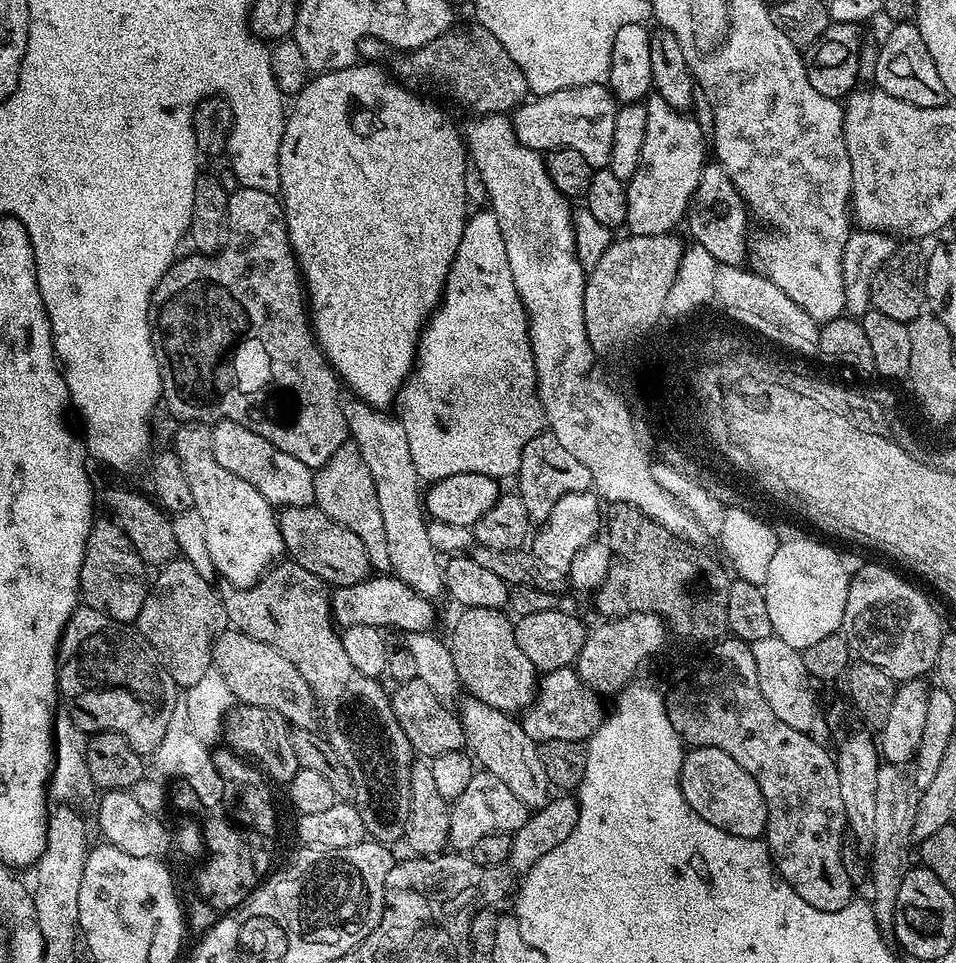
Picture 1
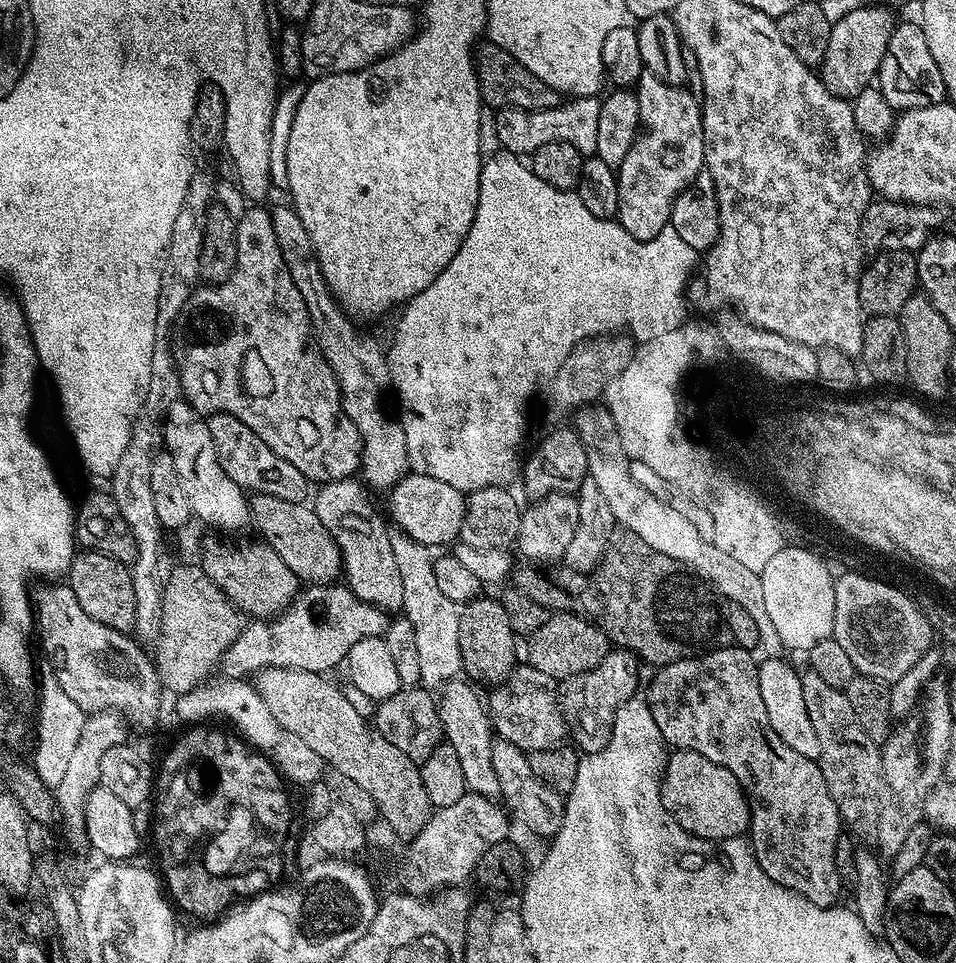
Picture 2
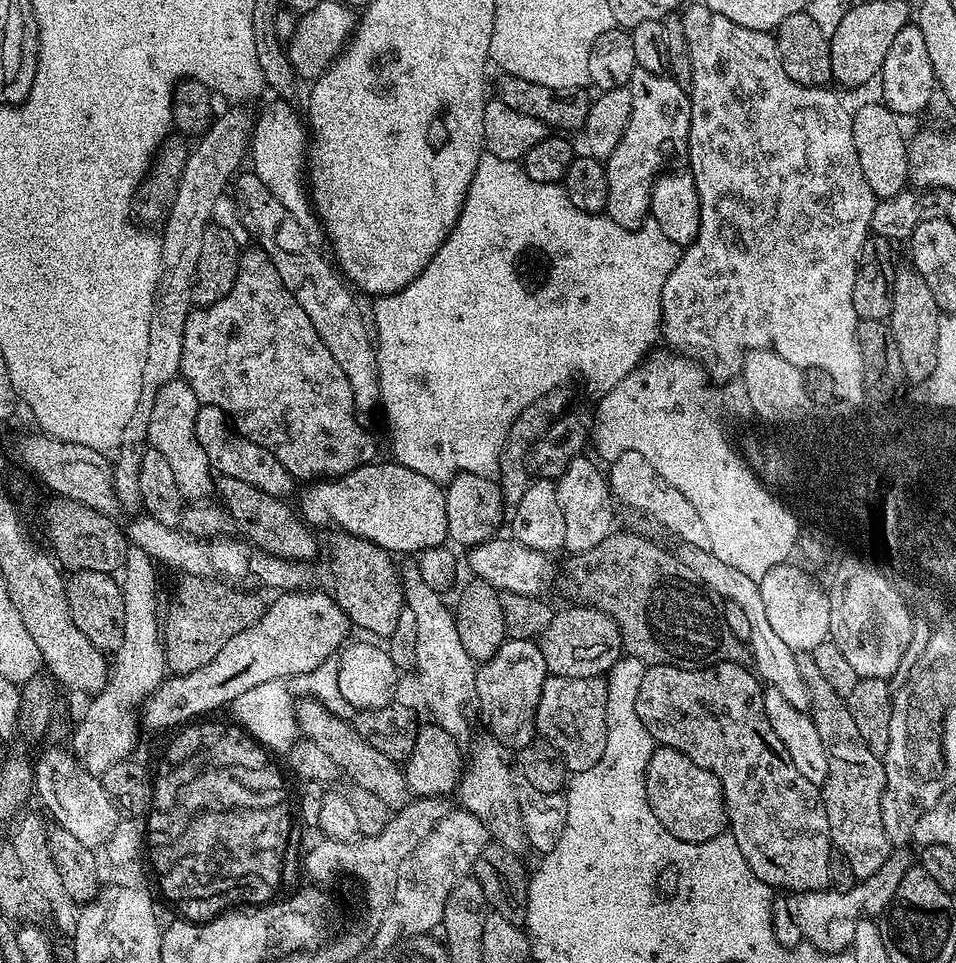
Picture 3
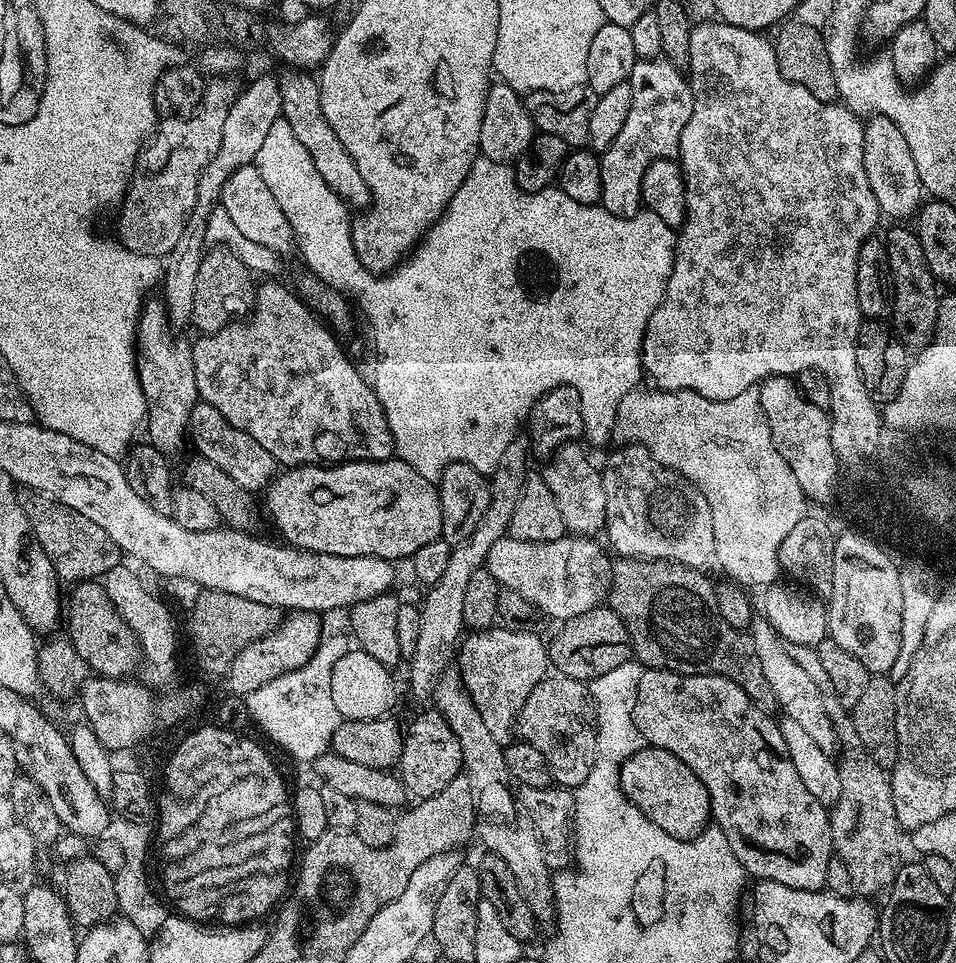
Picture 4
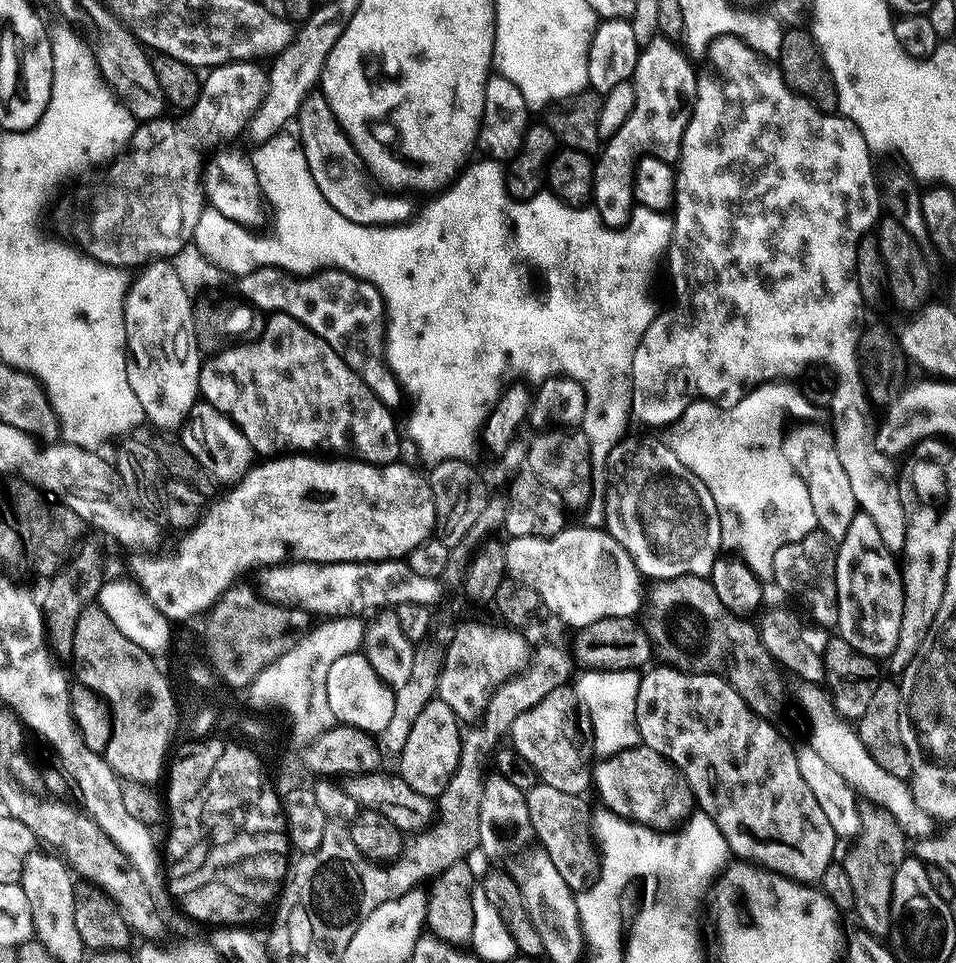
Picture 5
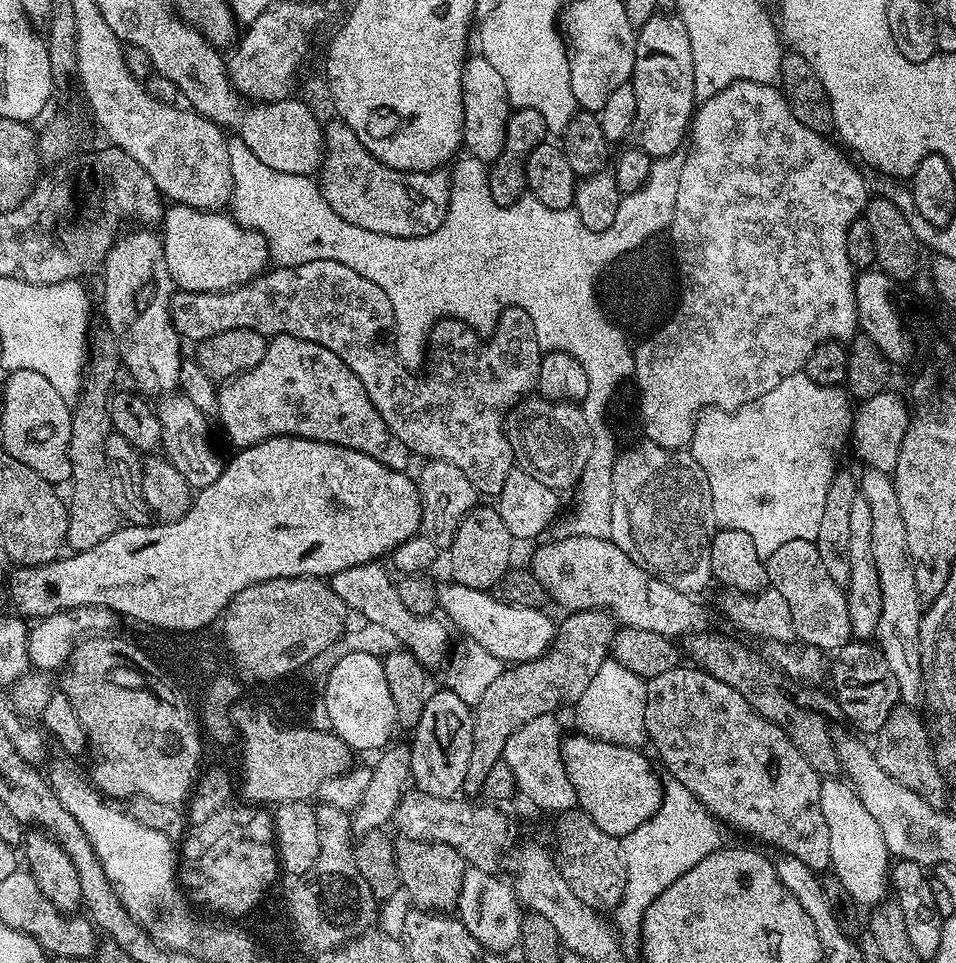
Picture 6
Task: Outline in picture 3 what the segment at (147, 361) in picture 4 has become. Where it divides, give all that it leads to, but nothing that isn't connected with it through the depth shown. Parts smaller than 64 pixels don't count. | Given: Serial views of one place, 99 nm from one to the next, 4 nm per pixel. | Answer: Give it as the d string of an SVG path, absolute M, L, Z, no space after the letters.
M177 378L160 388L148 419L147 443L166 457L166 463L178 482L178 490L188 502L203 501L214 492L214 469L208 461L207 448L196 434L196 415L200 406L191 386L184 379Z

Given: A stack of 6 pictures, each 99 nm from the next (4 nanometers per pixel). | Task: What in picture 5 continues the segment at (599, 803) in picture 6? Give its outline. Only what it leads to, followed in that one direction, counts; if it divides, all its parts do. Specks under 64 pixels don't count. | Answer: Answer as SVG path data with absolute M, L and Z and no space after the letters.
M629 750L617 752L611 758L600 758L592 768L592 784L607 811L648 828L675 829L694 808L690 786L657 752Z

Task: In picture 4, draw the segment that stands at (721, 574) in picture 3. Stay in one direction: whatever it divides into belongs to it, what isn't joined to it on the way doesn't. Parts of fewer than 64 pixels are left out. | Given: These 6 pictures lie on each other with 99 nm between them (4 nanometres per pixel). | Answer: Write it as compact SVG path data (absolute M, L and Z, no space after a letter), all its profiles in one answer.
M765 618L753 619L750 635L754 642L754 650L758 650L758 662L762 666L762 674L766 682L770 682L770 690L774 690L779 711L781 713L784 711L783 715L787 719L798 722L798 726L802 726L802 730L806 730L806 734L810 734L810 738L818 742L823 752L835 753L838 748L836 731L830 722L830 714L826 714L822 694L818 686L814 686L814 682L810 682L810 677L802 671L802 666L798 666L798 662L790 658L788 644Z

